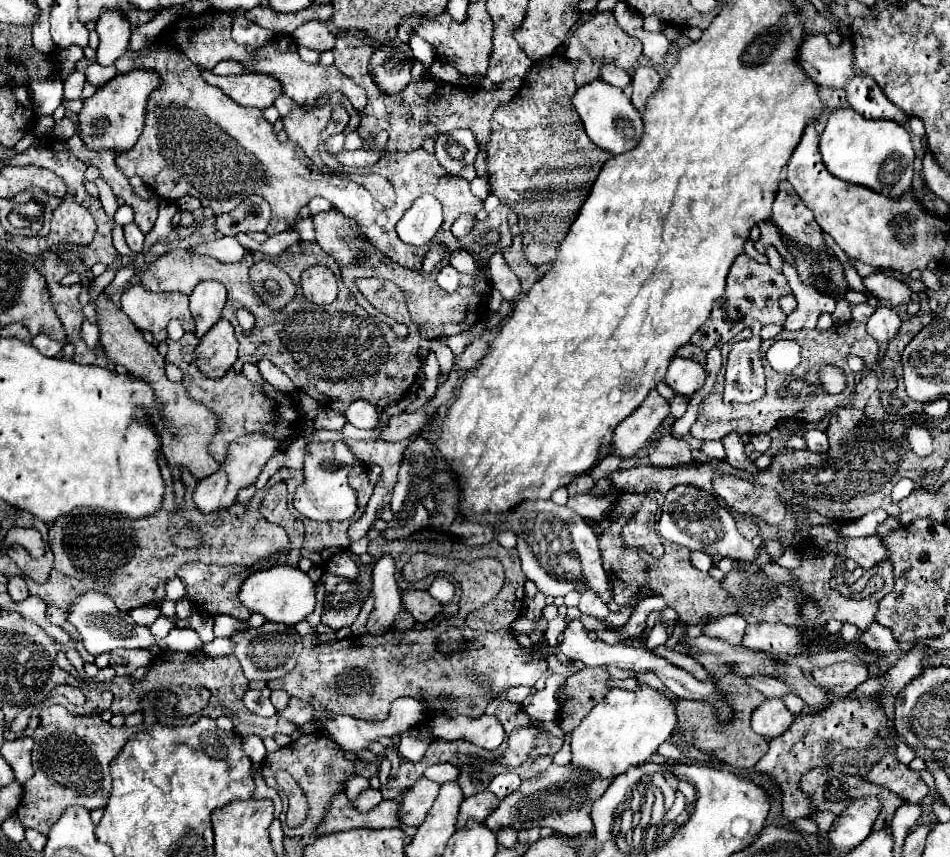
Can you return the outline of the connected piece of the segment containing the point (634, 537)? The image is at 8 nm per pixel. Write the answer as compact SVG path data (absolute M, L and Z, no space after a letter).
M646 498L637 509L639 514L624 526L624 539L634 547L644 547L650 555L662 555L662 537L656 531L659 506L655 499Z

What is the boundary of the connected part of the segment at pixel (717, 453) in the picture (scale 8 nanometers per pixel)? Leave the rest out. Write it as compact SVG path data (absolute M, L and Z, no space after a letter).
M708 441L708 443L704 443L704 453L710 459L720 459L720 461L726 457L726 451L724 451L722 441Z

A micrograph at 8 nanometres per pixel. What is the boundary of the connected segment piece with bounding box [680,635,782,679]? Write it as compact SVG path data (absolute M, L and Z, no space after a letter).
M684 635L680 643L686 643L690 647L690 657L694 657L698 663L706 667L706 671L720 679L722 675L736 673L736 675L752 675L752 673L762 673L762 675L774 675L776 667L782 665L780 661L770 661L762 659L764 653L750 651L742 645L732 647L722 639L710 639L706 635L700 637L688 637Z

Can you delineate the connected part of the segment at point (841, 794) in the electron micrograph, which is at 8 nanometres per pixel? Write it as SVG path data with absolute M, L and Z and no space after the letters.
M814 767L814 769L810 769L810 771L802 777L802 791L812 799L812 803L816 805L818 811L832 811L832 813L836 813L836 815L842 813L844 807L848 807L848 803L850 803L852 799L858 799L858 797L862 797L862 795L880 795L882 803L888 803L888 825L874 825L874 831L878 831L878 829L890 829L890 821L892 821L892 817L894 817L894 811L896 811L896 809L900 807L900 803L902 803L902 799L900 799L896 793L888 791L888 789L882 787L882 785L874 785L874 783L870 783L870 781L866 781L866 779L862 779L862 777L856 777L856 775L844 775L844 773L840 773L840 771L828 769L828 767Z

